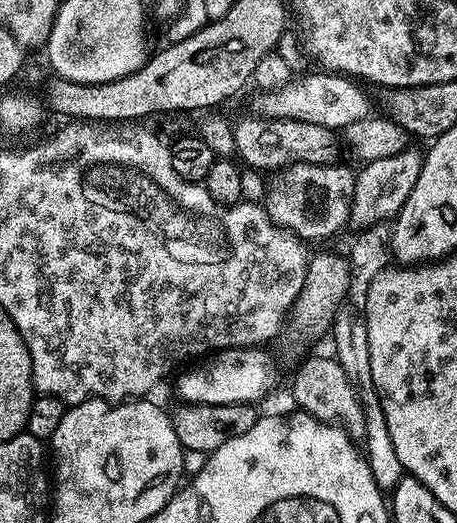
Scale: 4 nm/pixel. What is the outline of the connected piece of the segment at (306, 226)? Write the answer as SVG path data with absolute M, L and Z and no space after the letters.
M296 163L293 167L295 180L275 191L265 202L265 210L271 216L276 227L285 227L295 232L300 239L327 239L335 235L351 218L351 206L355 193L354 170L347 167L335 167L322 163Z

